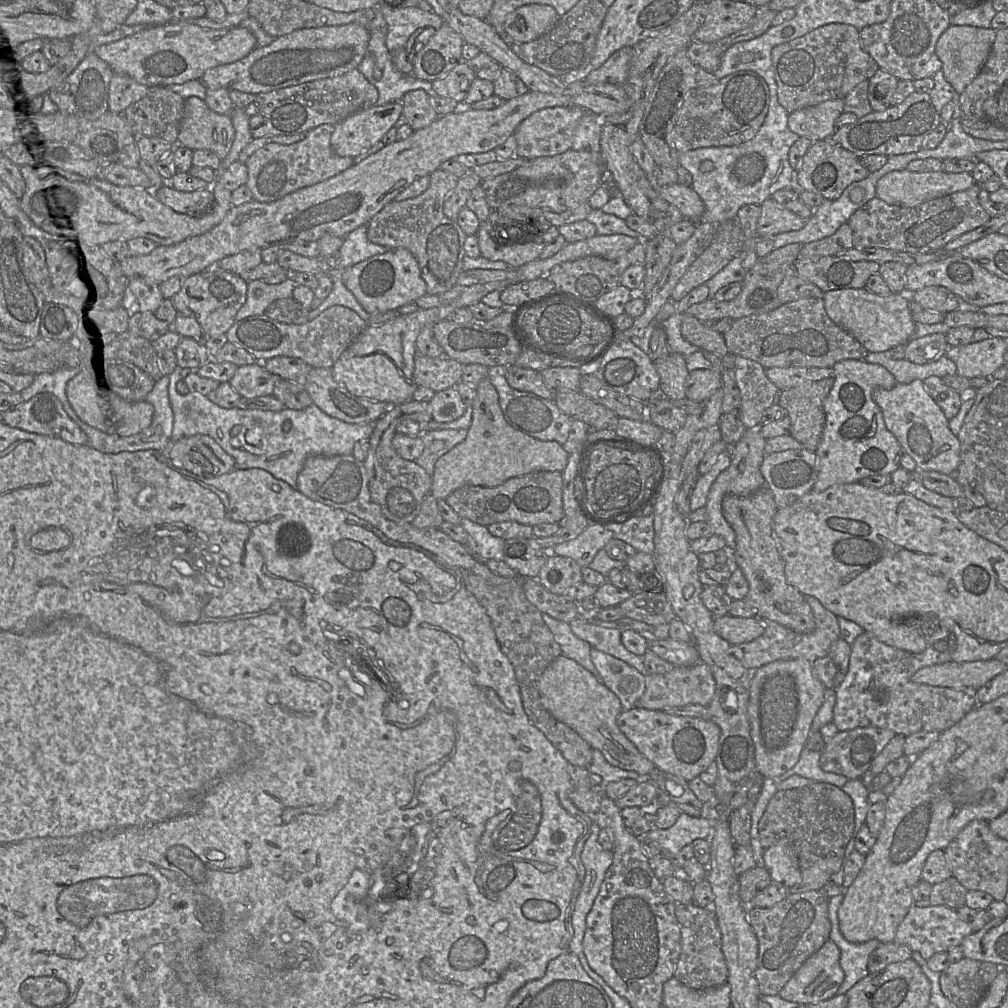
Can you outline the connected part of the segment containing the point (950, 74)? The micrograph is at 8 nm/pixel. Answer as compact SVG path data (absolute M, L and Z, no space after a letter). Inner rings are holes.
M950 25L939 37L935 52L942 62L945 79L957 94L961 94L982 69L995 41L996 31L970 25Z

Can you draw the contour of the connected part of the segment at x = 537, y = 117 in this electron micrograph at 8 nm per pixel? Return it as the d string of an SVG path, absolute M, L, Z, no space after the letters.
M557 106L538 110L515 129L516 156L525 159L555 156L572 148L575 129L586 111L579 106Z

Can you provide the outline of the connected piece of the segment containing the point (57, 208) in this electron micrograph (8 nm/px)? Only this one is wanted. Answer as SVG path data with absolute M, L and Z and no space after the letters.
M235 107L230 114L235 139L228 155L216 170L216 180L210 185L215 198L211 213L193 217L178 213L162 204L152 190L117 186L95 177L81 176L67 171L48 168L23 168L27 194L20 199L27 216L51 235L78 240L95 247L113 241L127 242L134 238L147 238L159 246L170 246L189 237L203 234L219 224L229 212L232 192L217 180L222 171L237 161L241 151L253 139L245 109Z

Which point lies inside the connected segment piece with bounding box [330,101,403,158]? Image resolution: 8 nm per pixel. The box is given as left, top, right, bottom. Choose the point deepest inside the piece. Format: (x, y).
(358, 132)

